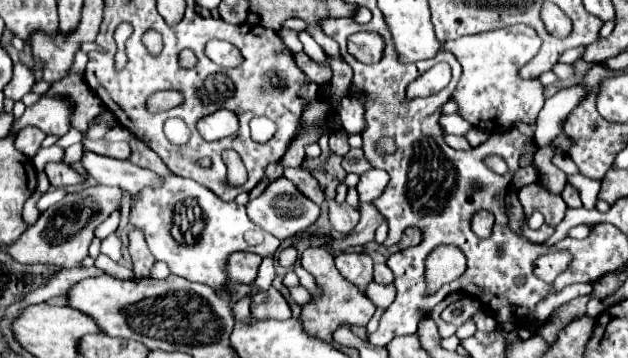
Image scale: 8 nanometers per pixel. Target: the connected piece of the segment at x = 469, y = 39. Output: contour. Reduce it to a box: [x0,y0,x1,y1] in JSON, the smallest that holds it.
[445,24,545,132]

